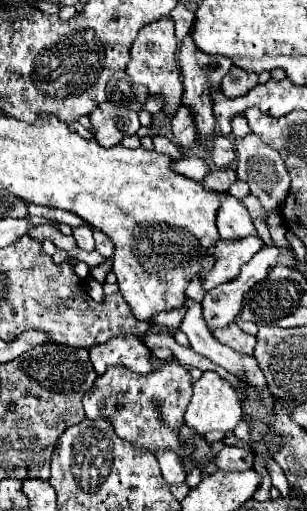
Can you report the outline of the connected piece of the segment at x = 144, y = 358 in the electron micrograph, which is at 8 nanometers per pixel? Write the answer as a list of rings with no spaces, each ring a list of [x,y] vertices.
[[[114,337],[114,341],[108,341],[106,345],[94,345],[88,351],[98,375],[104,375],[110,365],[122,365],[142,375],[152,371],[150,349],[138,337]]]

